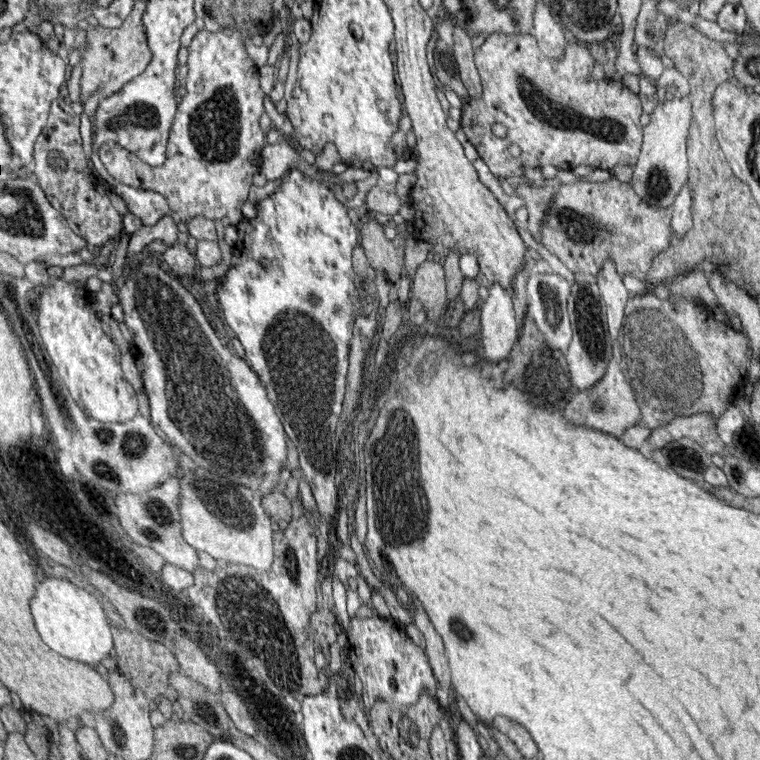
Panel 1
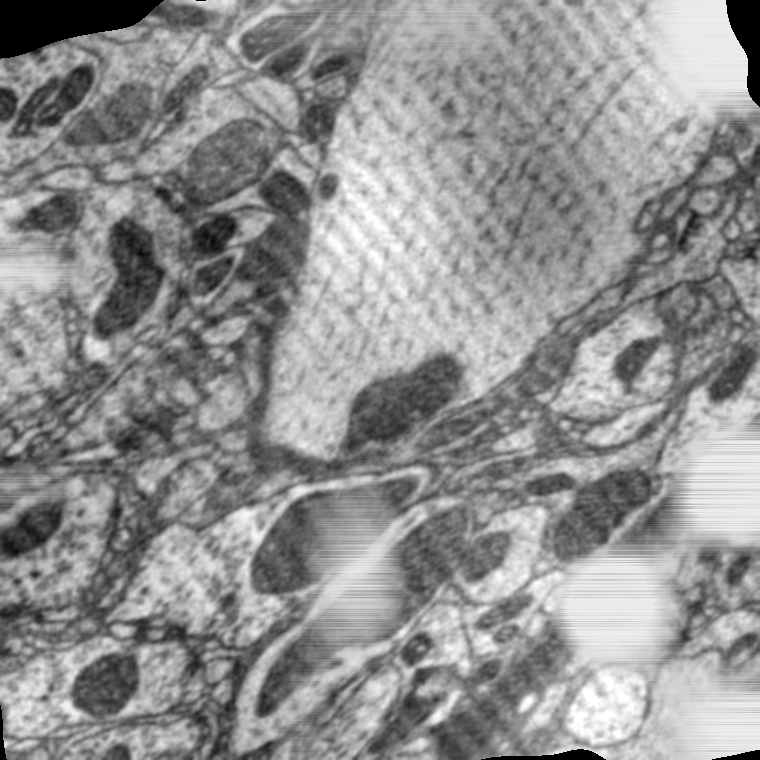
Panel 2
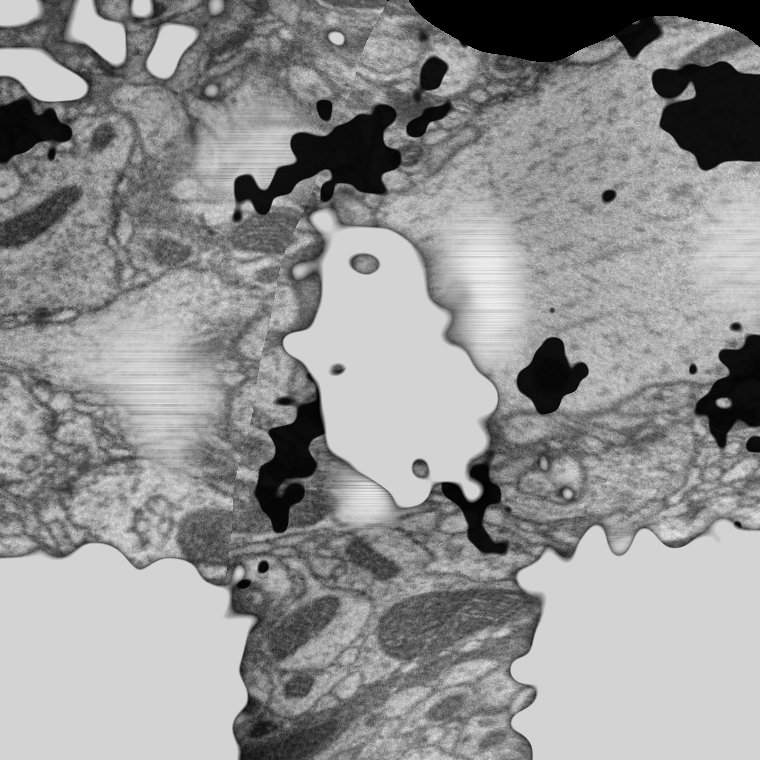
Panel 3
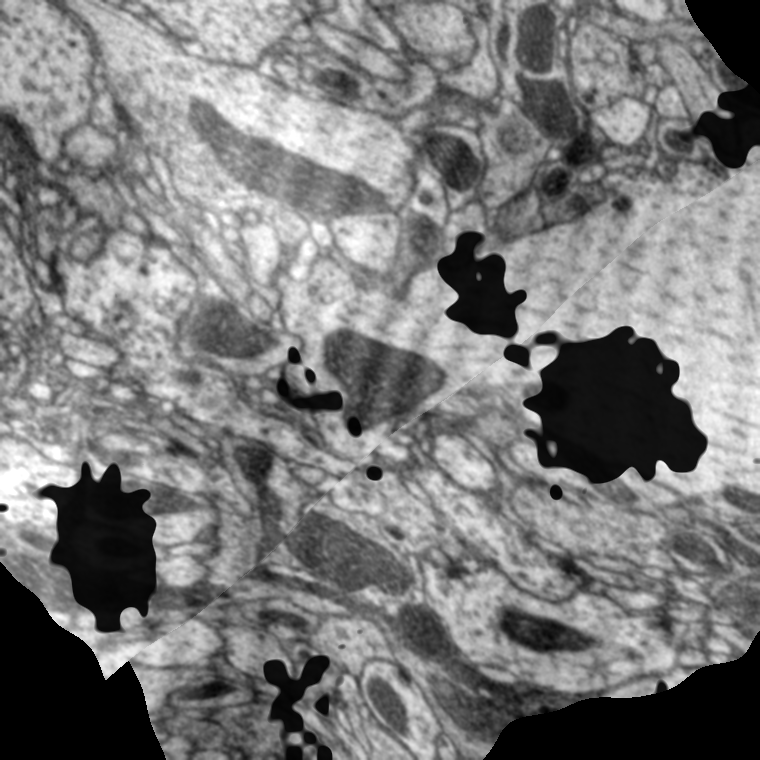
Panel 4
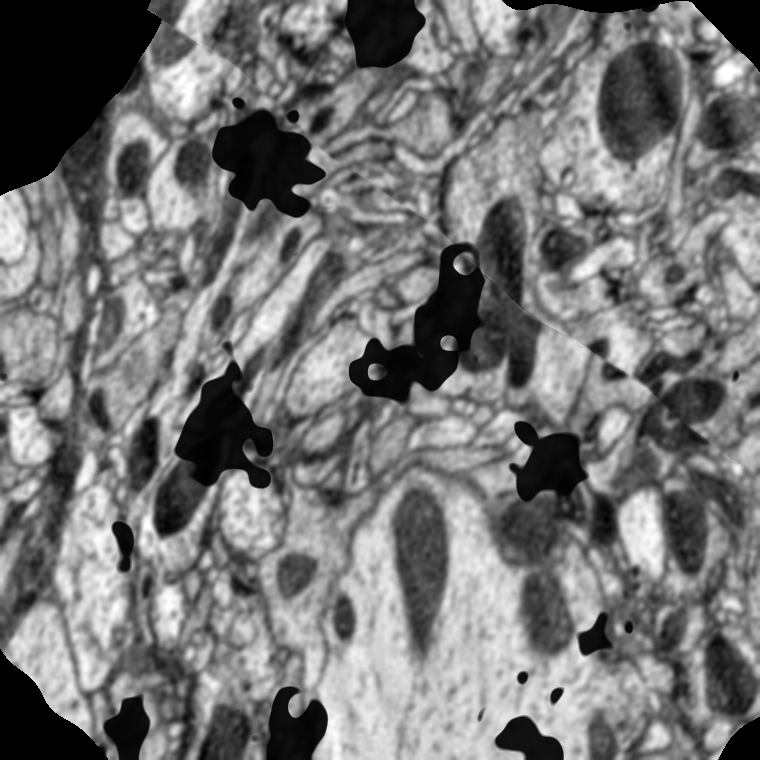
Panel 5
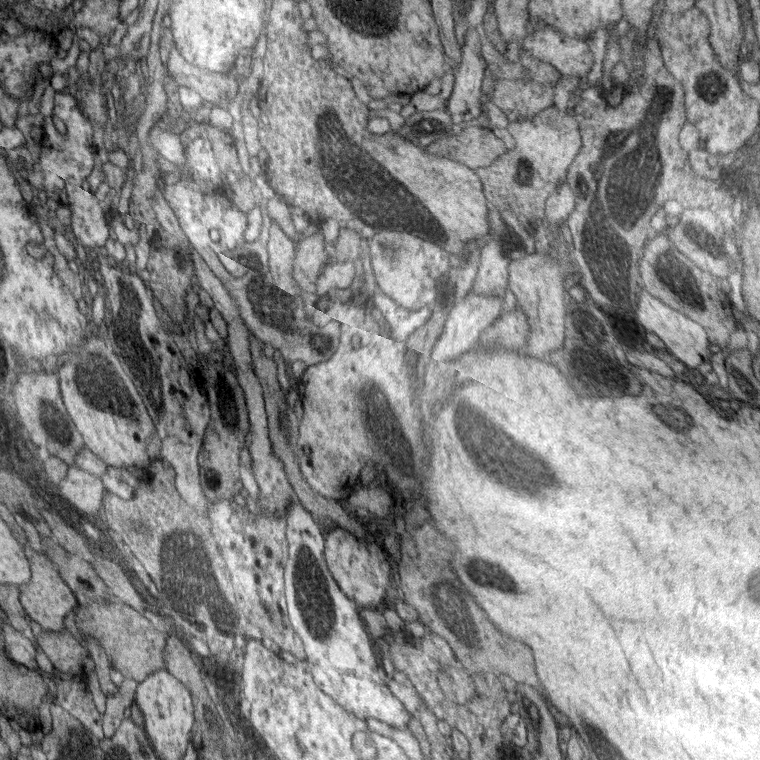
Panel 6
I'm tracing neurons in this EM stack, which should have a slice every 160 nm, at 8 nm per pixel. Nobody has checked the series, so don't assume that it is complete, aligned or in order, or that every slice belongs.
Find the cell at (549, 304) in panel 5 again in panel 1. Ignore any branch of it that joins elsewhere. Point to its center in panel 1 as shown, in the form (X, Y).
(727, 225)

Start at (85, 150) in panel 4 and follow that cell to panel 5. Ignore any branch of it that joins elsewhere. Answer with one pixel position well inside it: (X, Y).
(456, 1)

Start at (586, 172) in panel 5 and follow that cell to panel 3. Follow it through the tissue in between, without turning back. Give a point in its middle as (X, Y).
(48, 249)

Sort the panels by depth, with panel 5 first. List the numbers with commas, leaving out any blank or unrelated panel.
5, 6, 4, 3, 1, 2

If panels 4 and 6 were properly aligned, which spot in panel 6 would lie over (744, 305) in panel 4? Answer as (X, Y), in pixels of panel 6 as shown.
(711, 585)

